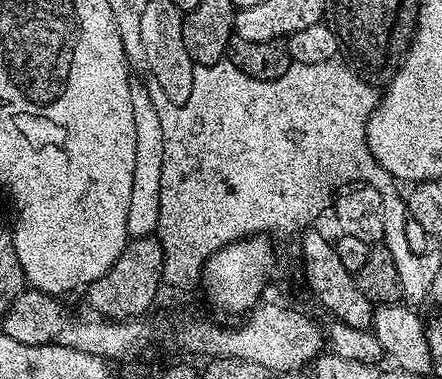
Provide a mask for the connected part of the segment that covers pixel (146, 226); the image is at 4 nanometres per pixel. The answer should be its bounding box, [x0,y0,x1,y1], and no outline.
[126,80,164,237]

